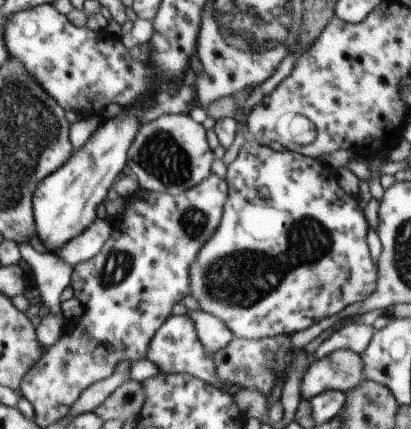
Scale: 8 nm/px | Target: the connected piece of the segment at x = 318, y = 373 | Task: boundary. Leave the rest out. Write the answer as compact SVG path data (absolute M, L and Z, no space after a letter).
M350 349L335 350L328 356L309 364L301 380L300 398L309 399L324 391L345 393L346 390L354 389L360 381L364 380L361 374L361 360L357 352Z

